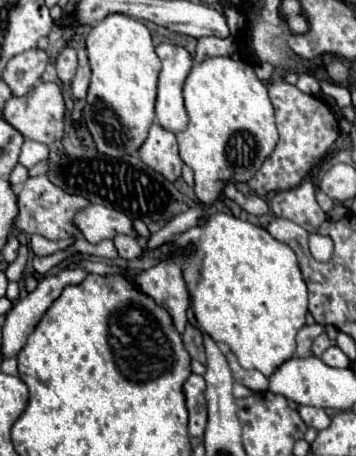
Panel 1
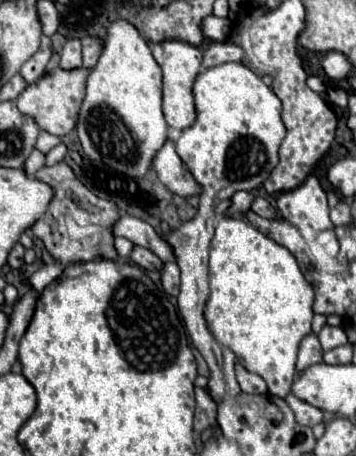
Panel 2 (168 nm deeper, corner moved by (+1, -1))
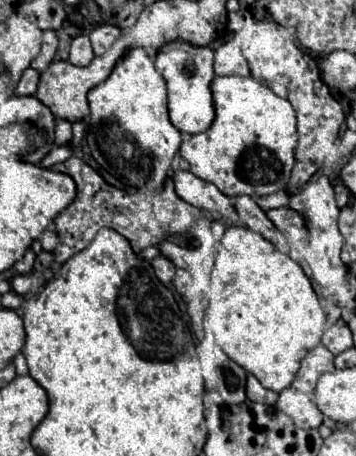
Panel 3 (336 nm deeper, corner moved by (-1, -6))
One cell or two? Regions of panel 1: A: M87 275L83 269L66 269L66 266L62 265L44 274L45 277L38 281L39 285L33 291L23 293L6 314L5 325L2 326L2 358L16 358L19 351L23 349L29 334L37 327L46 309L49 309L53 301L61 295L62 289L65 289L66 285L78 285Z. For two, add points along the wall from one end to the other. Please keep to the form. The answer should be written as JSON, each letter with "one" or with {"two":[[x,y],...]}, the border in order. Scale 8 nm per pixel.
{"A":"one"}

